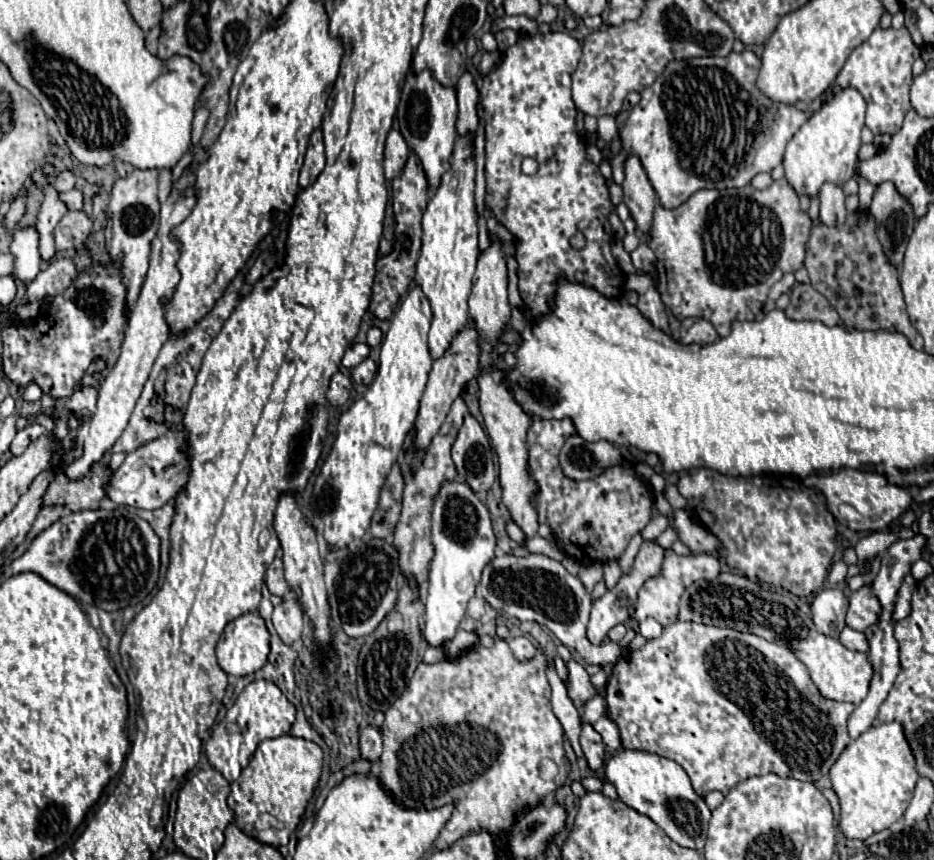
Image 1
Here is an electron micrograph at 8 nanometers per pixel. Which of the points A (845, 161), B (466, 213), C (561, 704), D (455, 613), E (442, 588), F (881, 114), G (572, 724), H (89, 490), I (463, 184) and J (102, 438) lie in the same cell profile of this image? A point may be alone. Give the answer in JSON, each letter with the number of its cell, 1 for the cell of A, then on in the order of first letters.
{"A":1,"B":2,"C":3,"D":4,"E":4,"F":5,"G":3,"H":6,"I":2,"J":7}

